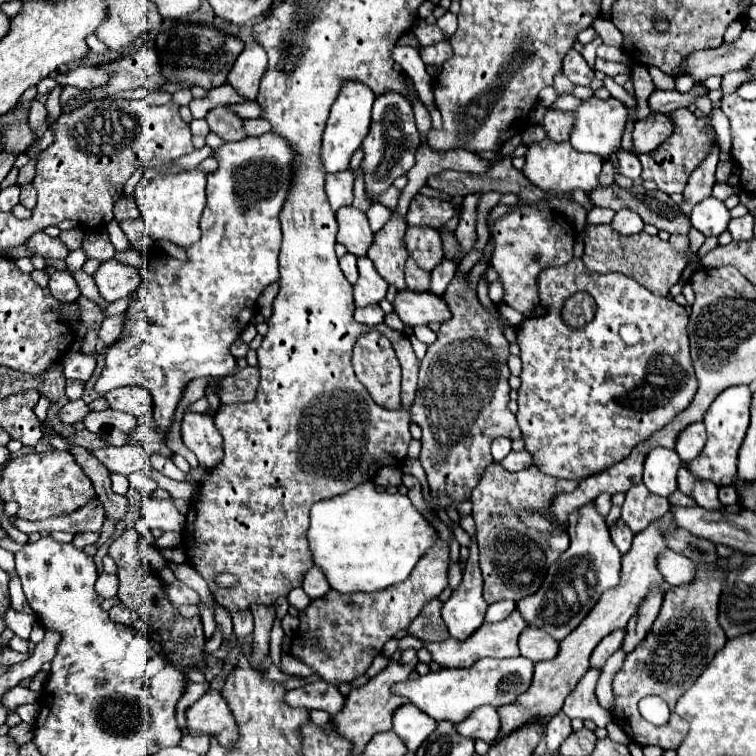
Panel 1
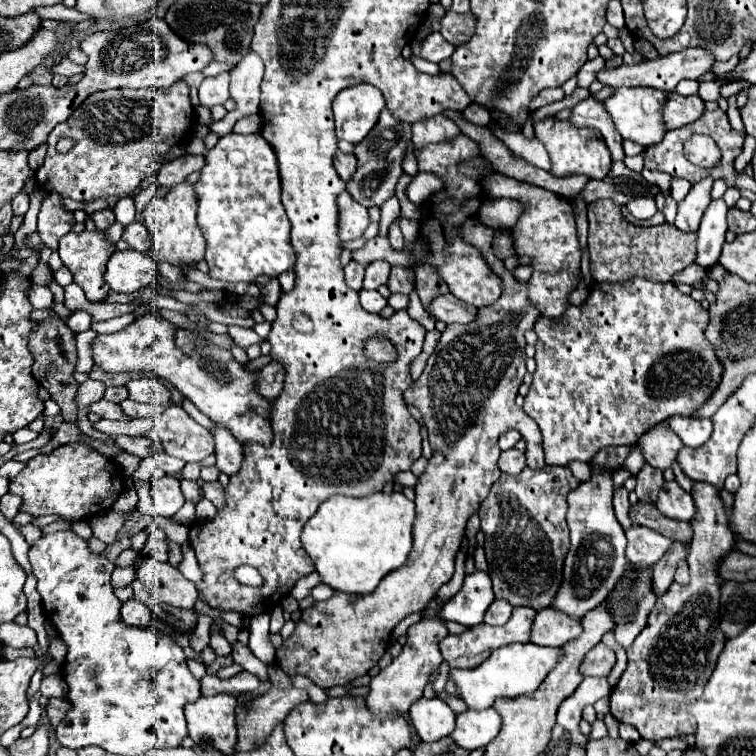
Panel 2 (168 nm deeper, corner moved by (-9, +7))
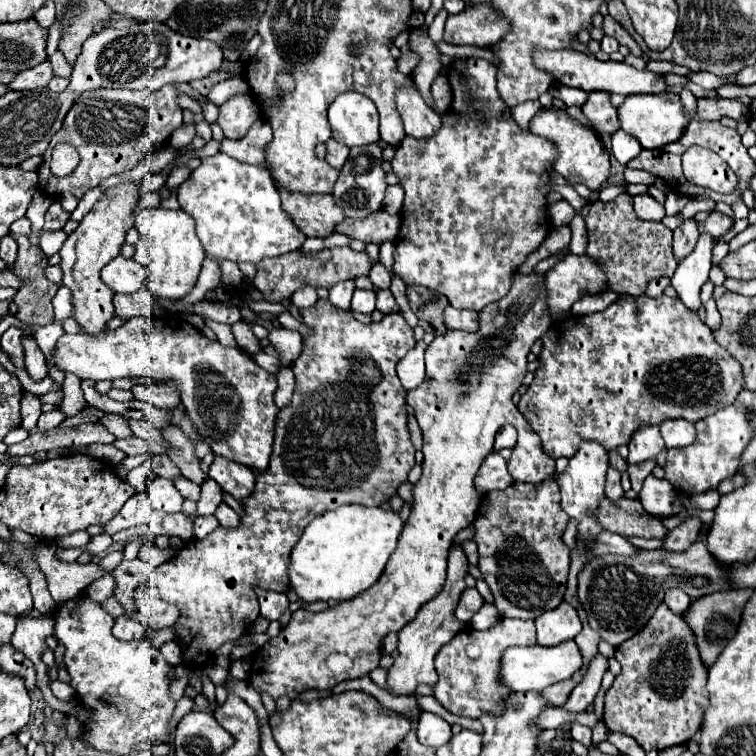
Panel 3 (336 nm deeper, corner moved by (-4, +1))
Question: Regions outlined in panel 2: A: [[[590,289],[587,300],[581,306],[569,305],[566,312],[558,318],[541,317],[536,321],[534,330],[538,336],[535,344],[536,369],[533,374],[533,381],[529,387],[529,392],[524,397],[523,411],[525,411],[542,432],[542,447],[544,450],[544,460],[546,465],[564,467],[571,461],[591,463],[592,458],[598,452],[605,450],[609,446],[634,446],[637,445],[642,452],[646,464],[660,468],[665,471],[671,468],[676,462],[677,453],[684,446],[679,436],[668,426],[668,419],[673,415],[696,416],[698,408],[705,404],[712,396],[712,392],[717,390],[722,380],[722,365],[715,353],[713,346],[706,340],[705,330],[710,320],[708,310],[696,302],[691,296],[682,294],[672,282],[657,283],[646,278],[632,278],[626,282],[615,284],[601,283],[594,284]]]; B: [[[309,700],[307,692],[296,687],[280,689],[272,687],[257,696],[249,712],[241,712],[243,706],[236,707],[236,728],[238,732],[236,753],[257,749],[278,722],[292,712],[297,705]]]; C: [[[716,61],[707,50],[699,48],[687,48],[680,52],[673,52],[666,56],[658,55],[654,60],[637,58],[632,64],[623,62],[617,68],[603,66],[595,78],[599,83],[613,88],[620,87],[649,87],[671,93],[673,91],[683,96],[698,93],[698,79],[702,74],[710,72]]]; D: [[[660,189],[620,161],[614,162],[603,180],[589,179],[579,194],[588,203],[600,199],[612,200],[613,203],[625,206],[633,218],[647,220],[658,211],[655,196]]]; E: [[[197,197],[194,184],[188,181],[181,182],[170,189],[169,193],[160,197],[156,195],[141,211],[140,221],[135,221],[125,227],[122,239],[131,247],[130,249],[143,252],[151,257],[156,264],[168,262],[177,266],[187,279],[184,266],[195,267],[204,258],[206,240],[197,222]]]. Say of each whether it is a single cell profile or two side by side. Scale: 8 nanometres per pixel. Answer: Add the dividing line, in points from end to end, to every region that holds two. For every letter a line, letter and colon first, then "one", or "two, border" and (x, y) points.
A: two, border (666, 422), (664, 420), (656, 423), (636, 444)
B: one
C: two, border (697, 80), (689, 77), (685, 78), (674, 88), (675, 90)
D: two, border (654, 197), (642, 195), (632, 199), (625, 206)
E: two, border (140, 220), (147, 232), (149, 241), (146, 253)

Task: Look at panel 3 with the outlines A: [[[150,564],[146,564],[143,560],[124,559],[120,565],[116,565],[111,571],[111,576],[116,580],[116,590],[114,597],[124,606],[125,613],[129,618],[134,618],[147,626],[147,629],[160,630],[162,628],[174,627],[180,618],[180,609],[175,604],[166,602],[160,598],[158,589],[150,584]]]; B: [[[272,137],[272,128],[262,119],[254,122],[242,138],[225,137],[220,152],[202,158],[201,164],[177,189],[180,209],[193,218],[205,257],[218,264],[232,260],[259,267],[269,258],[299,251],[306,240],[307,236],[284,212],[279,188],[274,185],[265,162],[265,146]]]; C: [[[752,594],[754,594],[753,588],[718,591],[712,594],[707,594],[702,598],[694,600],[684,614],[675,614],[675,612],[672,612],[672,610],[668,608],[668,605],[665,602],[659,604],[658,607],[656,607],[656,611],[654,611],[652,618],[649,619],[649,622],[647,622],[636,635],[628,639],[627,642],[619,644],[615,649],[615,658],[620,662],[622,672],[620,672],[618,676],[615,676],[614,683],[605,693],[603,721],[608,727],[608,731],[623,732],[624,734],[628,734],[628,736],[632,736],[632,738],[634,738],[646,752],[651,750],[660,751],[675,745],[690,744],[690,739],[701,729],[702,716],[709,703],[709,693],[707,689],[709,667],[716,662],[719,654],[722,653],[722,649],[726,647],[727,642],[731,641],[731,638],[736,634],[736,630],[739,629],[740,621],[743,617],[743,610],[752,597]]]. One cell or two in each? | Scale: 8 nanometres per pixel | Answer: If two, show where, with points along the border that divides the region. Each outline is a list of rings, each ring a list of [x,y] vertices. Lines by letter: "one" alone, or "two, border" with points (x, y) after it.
A: one
B: two, border (220, 152), (224, 151), (239, 161), (251, 162), (266, 167)
C: two, border (684, 614), (683, 617), (694, 632), (695, 642), (702, 661), (708, 667)

